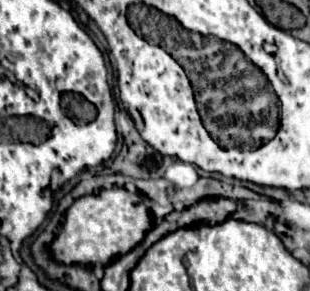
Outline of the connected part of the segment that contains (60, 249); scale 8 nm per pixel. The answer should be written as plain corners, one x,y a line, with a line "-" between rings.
125,188
101,190
99,194
89,194
77,198
65,212
65,222
59,234
49,244
49,252
55,262
61,264
109,264
119,256
133,250
151,228
151,218
147,206
141,202
139,194
127,192

